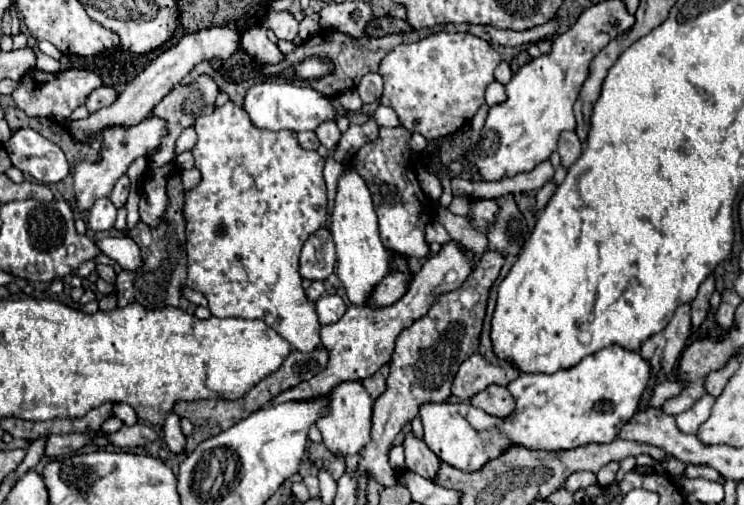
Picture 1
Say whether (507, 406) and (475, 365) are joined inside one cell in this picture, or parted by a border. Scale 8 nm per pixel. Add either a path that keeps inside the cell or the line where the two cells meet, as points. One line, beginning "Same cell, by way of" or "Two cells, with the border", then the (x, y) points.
Two cells, with the border (469, 402), (470, 399), (473, 396), (475, 396), (475, 394), (482, 392), (483, 390), (485, 390), (485, 388), (488, 388), (493, 384), (507, 387)

